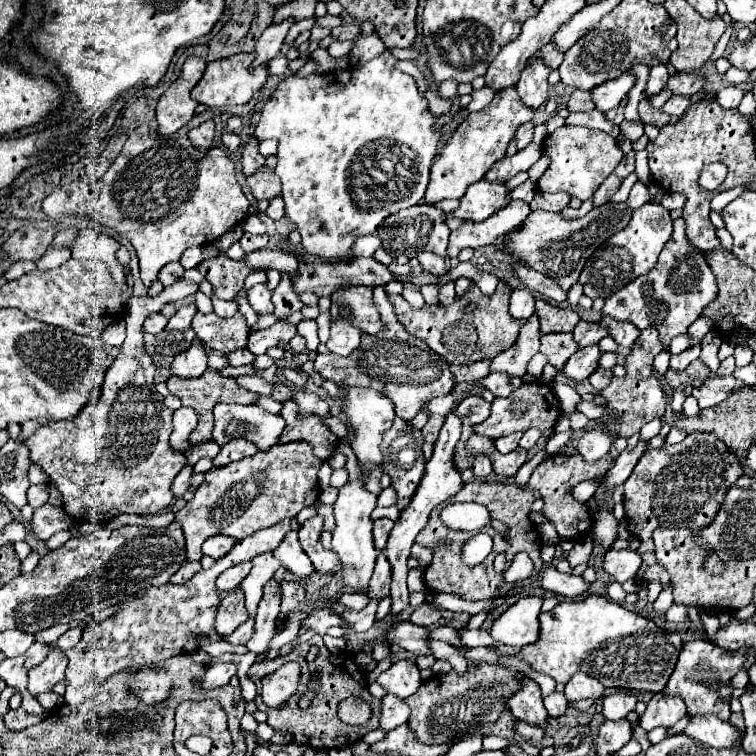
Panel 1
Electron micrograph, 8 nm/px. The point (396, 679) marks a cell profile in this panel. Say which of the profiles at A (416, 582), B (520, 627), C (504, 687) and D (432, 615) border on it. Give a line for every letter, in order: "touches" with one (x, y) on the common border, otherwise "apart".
A: apart
B: apart
C: touches (415, 692)
D: apart

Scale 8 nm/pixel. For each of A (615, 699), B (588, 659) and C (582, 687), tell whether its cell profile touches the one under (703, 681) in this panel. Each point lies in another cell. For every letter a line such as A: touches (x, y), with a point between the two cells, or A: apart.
A: apart
B: touches (674, 665)
C: apart

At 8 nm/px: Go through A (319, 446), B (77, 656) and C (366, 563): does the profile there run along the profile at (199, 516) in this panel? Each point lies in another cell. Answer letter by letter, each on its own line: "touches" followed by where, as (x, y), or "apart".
A: touches (306, 442)
B: touches (265, 528)
C: touches (334, 519)

